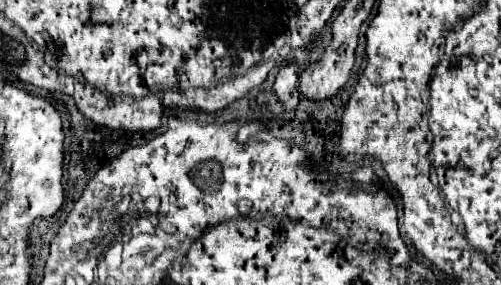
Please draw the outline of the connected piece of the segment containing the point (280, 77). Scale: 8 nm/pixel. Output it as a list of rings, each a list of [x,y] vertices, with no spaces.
[[[288,63],[284,65],[278,75],[276,75],[276,83],[274,83],[274,91],[280,99],[282,105],[286,105],[288,111],[296,109],[298,101],[300,101],[300,91],[298,91],[298,73],[296,73],[298,65],[296,63]]]

